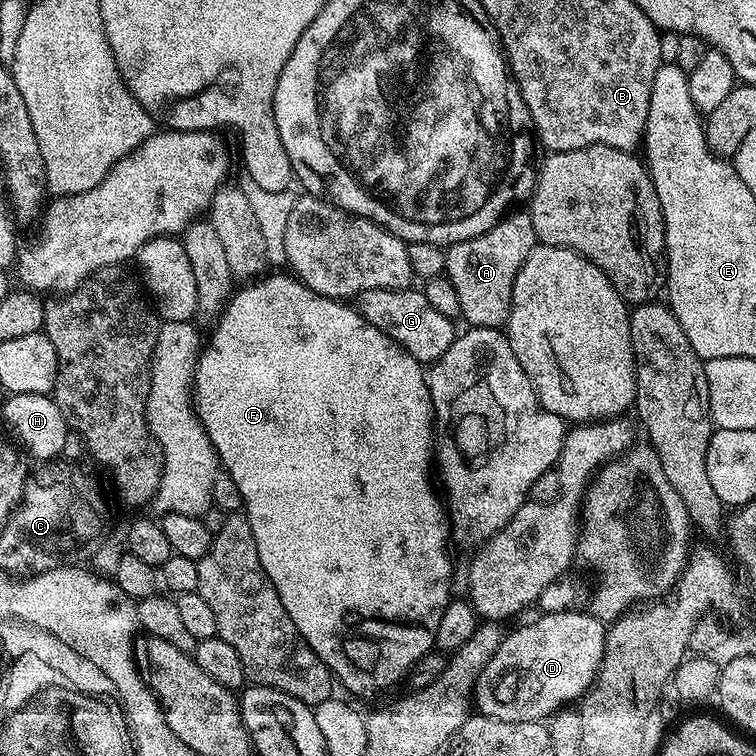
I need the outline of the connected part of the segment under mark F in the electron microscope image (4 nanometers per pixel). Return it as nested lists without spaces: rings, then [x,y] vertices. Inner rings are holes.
[[[287,274],[287,275],[288,275],[288,276],[268,276],[268,275],[265,275],[265,276],[264,276],[264,277],[263,277],[263,278],[256,278],[256,279],[253,279],[253,280],[252,280],[252,281],[251,281],[251,282],[248,282],[248,283],[245,283],[245,284],[248,284],[248,285],[246,285],[246,286],[245,286],[245,288],[240,288],[240,287],[237,287],[237,288],[236,288],[236,289],[235,289],[235,291],[233,291],[233,294],[232,294],[232,299],[231,299],[231,300],[229,300],[229,301],[228,301],[228,303],[227,303],[227,304],[225,304],[225,306],[224,306],[224,310],[223,310],[223,312],[221,312],[221,313],[219,313],[219,316],[218,316],[218,319],[217,319],[217,320],[220,320],[220,321],[218,321],[218,322],[217,322],[217,324],[216,324],[216,329],[214,329],[214,330],[213,330],[213,332],[212,332],[212,337],[210,337],[210,338],[209,338],[209,340],[208,340],[208,337],[207,337],[207,340],[206,340],[206,343],[205,343],[205,344],[204,344],[204,345],[203,345],[203,348],[202,348],[202,351],[201,351],[201,353],[200,353],[200,360],[199,360],[199,361],[198,361],[198,362],[197,362],[197,364],[196,364],[196,382],[195,382],[195,385],[194,385],[194,407],[195,407],[195,409],[196,409],[196,416],[197,416],[197,418],[199,418],[199,420],[200,420],[200,421],[201,421],[201,422],[202,422],[202,426],[203,426],[203,427],[204,427],[204,429],[205,429],[205,430],[206,430],[206,434],[207,434],[207,435],[208,435],[208,437],[209,437],[209,438],[210,438],[210,442],[211,442],[211,443],[212,443],[212,445],[213,445],[213,446],[214,446],[214,450],[215,450],[215,451],[216,451],[216,456],[217,456],[217,457],[218,457],[218,458],[219,458],[219,460],[220,460],[220,467],[221,467],[221,469],[223,469],[223,471],[224,471],[224,472],[225,472],[225,473],[226,473],[226,472],[227,472],[227,471],[228,471],[228,476],[229,476],[229,478],[230,478],[230,479],[232,479],[232,484],[233,484],[233,486],[234,486],[234,487],[236,487],[236,492],[237,492],[237,494],[238,494],[238,495],[240,495],[240,500],[241,500],[241,502],[242,502],[242,503],[244,503],[244,505],[242,505],[242,511],[243,511],[243,513],[244,513],[244,515],[245,515],[245,516],[247,516],[247,517],[248,517],[248,521],[249,521],[249,522],[250,522],[250,530],[254,530],[254,538],[255,538],[255,539],[256,539],[256,545],[257,545],[257,546],[258,546],[258,558],[262,558],[262,570],[266,570],[266,574],[267,574],[267,575],[268,575],[268,577],[269,577],[269,578],[270,578],[270,582],[274,582],[274,590],[278,590],[278,598],[282,598],[282,606],[286,606],[286,614],[290,614],[290,618],[294,618],[294,626],[295,626],[295,627],[296,627],[296,630],[297,630],[297,633],[298,633],[298,635],[299,635],[299,636],[301,636],[301,637],[302,637],[302,638],[306,638],[306,642],[307,642],[307,643],[308,643],[308,645],[309,645],[309,646],[310,646],[310,647],[311,647],[311,648],[312,648],[312,649],[313,649],[313,650],[314,650],[314,654],[318,654],[318,658],[319,658],[319,659],[320,659],[320,661],[321,661],[321,662],[323,662],[323,664],[324,664],[324,665],[326,665],[326,666],[327,666],[327,667],[328,667],[328,669],[329,669],[329,670],[330,670],[330,671],[331,671],[331,672],[332,672],[332,675],[333,675],[333,677],[335,677],[335,679],[336,679],[336,680],[337,680],[337,681],[338,681],[338,684],[339,684],[339,687],[340,687],[340,684],[341,684],[341,686],[342,686],[342,687],[344,687],[344,688],[345,688],[345,690],[346,690],[346,691],[348,691],[348,692],[349,692],[349,694],[350,694],[350,695],[352,695],[352,696],[376,696],[376,695],[378,695],[378,694],[379,694],[379,692],[384,692],[384,691],[386,691],[386,690],[387,690],[387,688],[392,688],[392,687],[394,687],[394,686],[395,686],[395,684],[400,684],[400,683],[402,683],[402,682],[403,682],[403,680],[404,680],[404,683],[405,683],[405,681],[407,681],[407,680],[408,680],[408,679],[409,679],[409,676],[410,676],[410,673],[411,673],[411,672],[412,672],[412,671],[413,671],[413,669],[415,669],[415,667],[416,667],[416,665],[417,665],[417,664],[419,664],[419,662],[420,662],[420,659],[421,659],[421,658],[423,658],[423,656],[424,656],[424,655],[425,655],[425,654],[427,654],[427,652],[430,652],[430,651],[433,651],[433,649],[435,649],[435,648],[436,648],[436,631],[437,631],[437,630],[438,630],[438,622],[442,622],[442,614],[443,614],[443,613],[444,613],[444,611],[445,611],[445,610],[446,610],[446,606],[447,606],[447,605],[448,605],[448,602],[449,602],[449,599],[450,599],[450,593],[448,593],[448,591],[450,591],[450,590],[451,590],[451,588],[452,588],[452,560],[451,560],[451,558],[450,558],[450,557],[448,557],[448,544],[449,544],[449,545],[450,545],[450,528],[449,528],[449,525],[448,525],[448,524],[447,524],[447,523],[446,523],[446,508],[445,508],[445,505],[444,505],[444,504],[443,504],[443,503],[442,503],[442,500],[441,500],[441,497],[440,497],[440,500],[439,500],[439,498],[438,498],[438,497],[436,497],[436,492],[435,492],[435,490],[434,490],[434,489],[432,489],[432,480],[431,480],[431,478],[430,478],[430,477],[428,477],[428,468],[429,468],[429,472],[430,472],[430,465],[431,465],[431,464],[432,464],[432,463],[433,463],[433,460],[434,460],[434,417],[433,417],[433,415],[432,415],[432,399],[431,399],[431,398],[430,398],[430,390],[429,390],[429,389],[428,389],[428,382],[427,382],[427,379],[426,379],[426,372],[425,372],[425,369],[424,369],[424,368],[423,368],[423,367],[422,367],[422,365],[420,365],[420,364],[419,364],[419,362],[418,362],[418,361],[417,361],[417,360],[416,360],[416,359],[414,359],[414,358],[413,358],[413,356],[411,356],[411,355],[410,355],[410,353],[408,353],[408,352],[407,352],[407,350],[406,350],[406,349],[405,349],[405,348],[403,348],[403,347],[402,347],[402,346],[398,346],[398,342],[394,342],[394,341],[393,341],[393,340],[392,340],[392,339],[391,339],[391,338],[389,338],[389,337],[388,337],[388,336],[387,336],[387,335],[386,335],[386,334],[382,334],[382,330],[378,330],[378,329],[377,329],[377,328],[376,328],[376,327],[375,327],[375,326],[373,326],[373,325],[372,325],[372,323],[371,323],[371,322],[369,322],[369,320],[368,320],[368,319],[366,319],[366,317],[364,317],[364,314],[363,314],[363,311],[360,311],[360,310],[357,310],[357,309],[356,309],[356,312],[355,312],[355,310],[354,310],[354,309],[352,309],[352,308],[351,308],[351,306],[350,306],[350,305],[348,305],[348,304],[351,304],[351,303],[348,303],[348,302],[345,302],[345,301],[344,301],[344,300],[343,300],[343,299],[338,299],[338,300],[332,300],[332,299],[331,299],[331,298],[329,298],[329,297],[328,297],[328,296],[323,296],[323,295],[322,295],[322,294],[318,294],[318,293],[317,293],[317,292],[315,292],[315,291],[314,291],[314,290],[312,290],[312,289],[310,289],[310,288],[308,288],[308,287],[307,287],[307,285],[305,285],[305,284],[304,284],[304,283],[303,283],[303,281],[301,281],[301,280],[300,280],[300,279],[297,279],[297,278],[296,278],[296,276],[295,276],[295,275],[292,275],[292,274]]]

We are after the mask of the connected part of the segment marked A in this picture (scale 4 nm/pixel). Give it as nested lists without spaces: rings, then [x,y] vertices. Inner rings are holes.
[[[524,210],[515,212],[505,215],[504,219],[499,220],[494,227],[486,230],[486,234],[482,234],[478,238],[447,245],[444,270],[448,280],[454,282],[454,290],[458,293],[460,316],[468,319],[467,323],[471,327],[503,329],[508,323],[508,315],[512,309],[514,278],[518,274],[522,262],[526,262],[526,258],[530,258],[530,250],[534,250],[538,243],[531,216]]]

